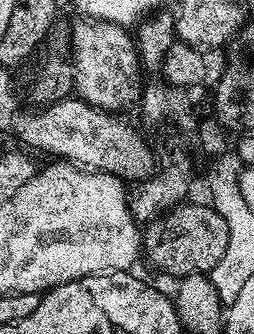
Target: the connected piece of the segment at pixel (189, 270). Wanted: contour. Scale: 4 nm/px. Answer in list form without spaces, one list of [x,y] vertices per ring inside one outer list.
[[[182,202],[157,217],[156,220],[150,220],[143,228],[143,252],[149,260],[161,272],[166,272],[169,276],[180,278],[183,276],[192,276],[194,274],[207,274],[227,254],[227,242],[229,241],[229,231],[227,222],[218,212],[208,203],[189,204]]]

